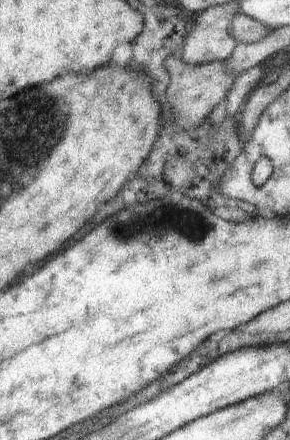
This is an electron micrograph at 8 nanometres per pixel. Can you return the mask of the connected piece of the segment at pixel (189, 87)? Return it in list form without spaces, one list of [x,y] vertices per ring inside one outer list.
[[[174,51],[166,61],[166,68],[170,75],[170,84],[166,89],[167,107],[165,112],[171,111],[178,126],[191,129],[228,96],[236,75],[226,68],[224,61],[209,62],[206,64],[188,64],[182,60],[179,51]]]

